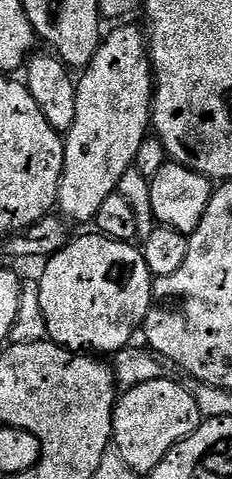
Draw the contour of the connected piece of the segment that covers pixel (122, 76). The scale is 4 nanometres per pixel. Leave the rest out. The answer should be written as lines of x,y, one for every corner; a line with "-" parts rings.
118,24
114,31
107,33
98,45
96,56
81,71
82,79
76,85
76,120
70,130
65,131
64,168
58,189
58,205
63,219
74,222
93,223
100,212
100,204
108,200
118,189
120,176
128,172
136,160
136,151
148,136
152,126
154,109
154,72
150,65
148,38
134,26

